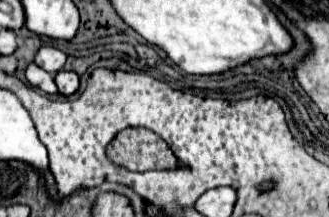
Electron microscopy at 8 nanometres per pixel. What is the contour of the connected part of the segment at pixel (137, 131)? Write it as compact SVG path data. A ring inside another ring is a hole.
M143 127L123 129L109 145L113 159L127 159L127 163L133 163L133 171L163 171L181 167L181 161L173 155L167 143Z

